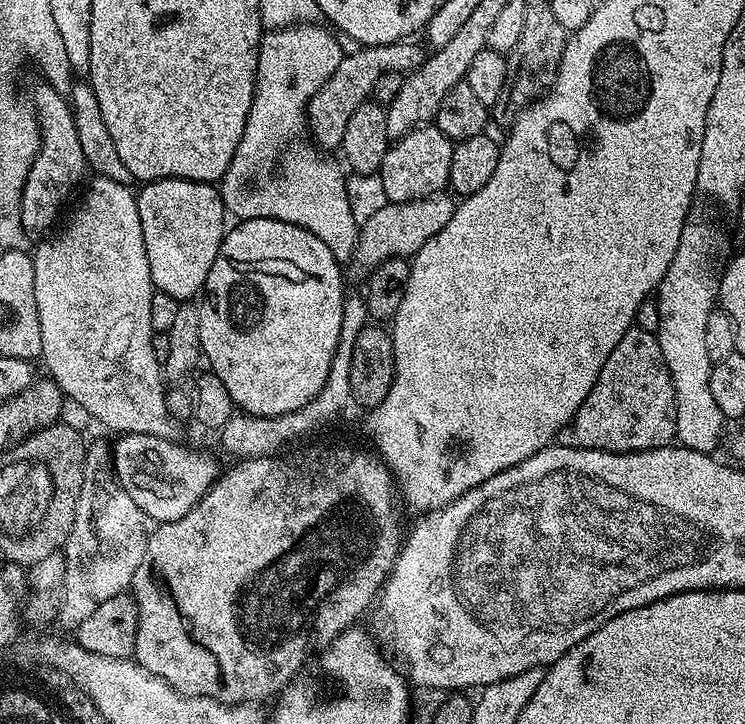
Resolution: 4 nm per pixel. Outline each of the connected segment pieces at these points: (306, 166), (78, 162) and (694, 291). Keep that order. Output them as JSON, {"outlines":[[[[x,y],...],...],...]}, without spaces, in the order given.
{"outlines":[[[[319,23],[293,24],[290,28],[278,28],[263,33],[260,50],[256,53],[256,93],[252,95],[252,105],[248,111],[244,133],[234,150],[230,166],[219,181],[218,191],[225,209],[231,215],[233,212],[237,221],[266,218],[293,224],[314,234],[314,238],[319,238],[321,242],[326,242],[326,246],[330,246],[330,254],[334,254],[337,260],[346,262],[351,259],[356,248],[360,229],[350,210],[348,186],[345,173],[340,173],[341,165],[336,165],[324,156],[315,156],[308,148],[287,150],[288,143],[300,131],[305,131],[305,109],[310,98],[322,87],[326,78],[330,78],[330,74],[338,70],[338,62],[342,55],[338,42],[331,31],[328,33],[320,27]]],[[[40,82],[32,100],[40,126],[40,151],[32,160],[28,181],[24,183],[24,192],[20,195],[20,223],[29,233],[40,232],[51,226],[52,219],[59,214],[60,207],[72,192],[71,184],[78,183],[86,173],[82,146],[78,146],[78,130],[74,126],[67,99],[50,84]]],[[[685,224],[678,250],[654,296],[660,319],[656,340],[672,376],[676,395],[676,440],[685,448],[706,453],[713,451],[720,427],[726,424],[726,418],[718,410],[718,402],[714,402],[714,394],[710,394],[708,378],[714,362],[710,354],[706,354],[706,318],[718,304],[718,284],[714,276],[712,280],[712,272],[708,269],[715,252],[716,232],[710,225]]]]}

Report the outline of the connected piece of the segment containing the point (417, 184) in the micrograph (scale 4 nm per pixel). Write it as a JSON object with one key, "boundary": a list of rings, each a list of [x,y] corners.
{"boundary":[[[435,126],[415,128],[413,132],[389,146],[378,173],[389,202],[393,204],[414,202],[432,196],[436,192],[444,192],[449,187],[453,147],[453,141],[448,140],[446,134],[442,134],[442,130],[438,130]]]}

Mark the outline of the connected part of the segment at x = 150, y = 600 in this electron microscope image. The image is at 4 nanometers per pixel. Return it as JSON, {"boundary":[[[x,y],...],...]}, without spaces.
{"boundary":[[[150,550],[144,551],[146,562],[138,566],[138,576],[133,576],[130,595],[136,601],[138,626],[136,627],[136,646],[134,660],[152,674],[161,676],[176,692],[183,688],[216,688],[216,668],[212,658],[204,652],[206,646],[182,626],[168,590],[172,590],[170,580],[154,562]]]}

